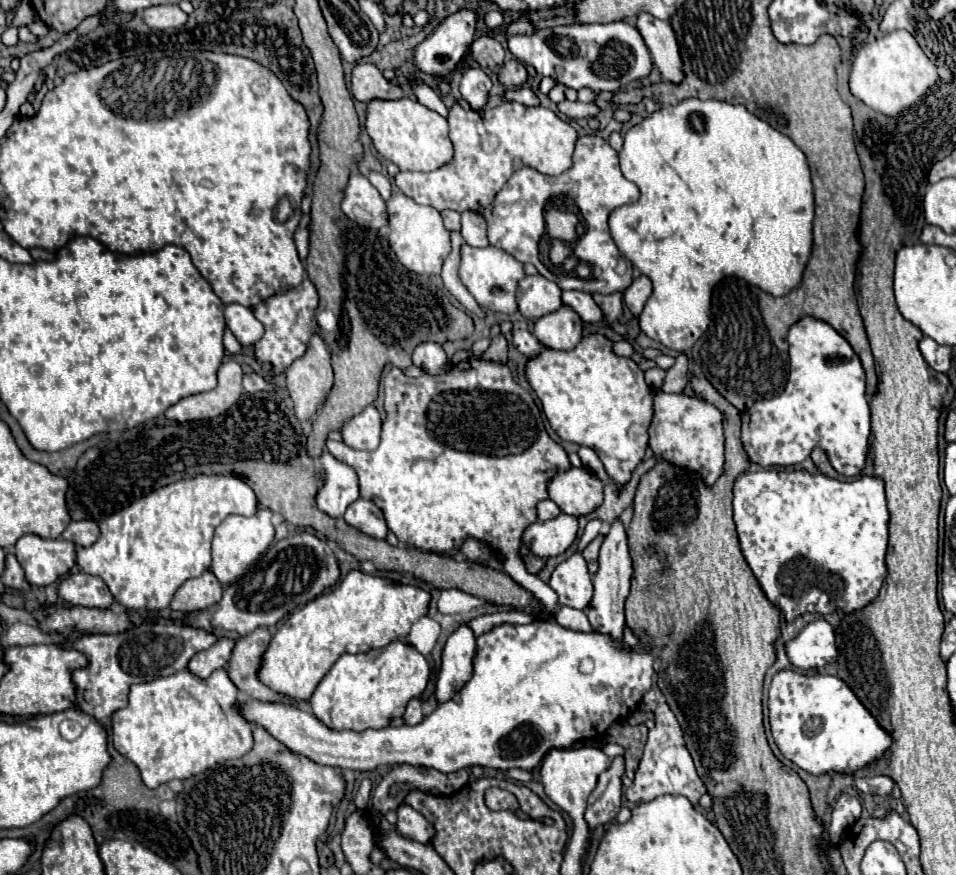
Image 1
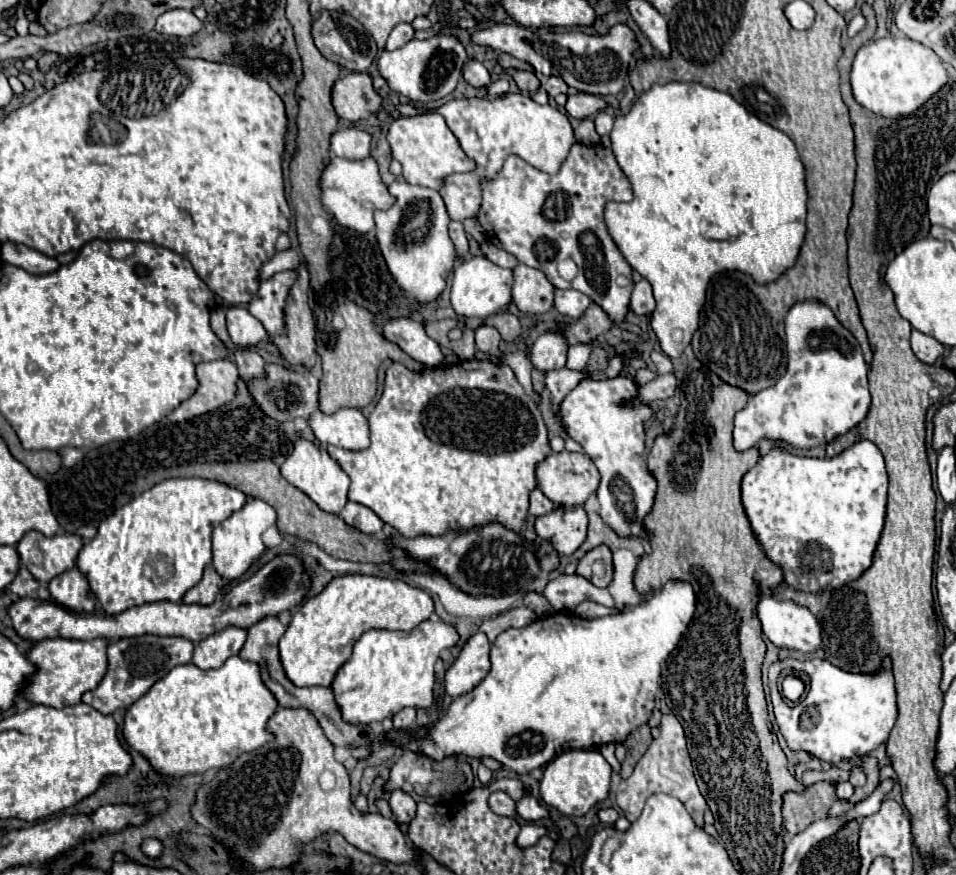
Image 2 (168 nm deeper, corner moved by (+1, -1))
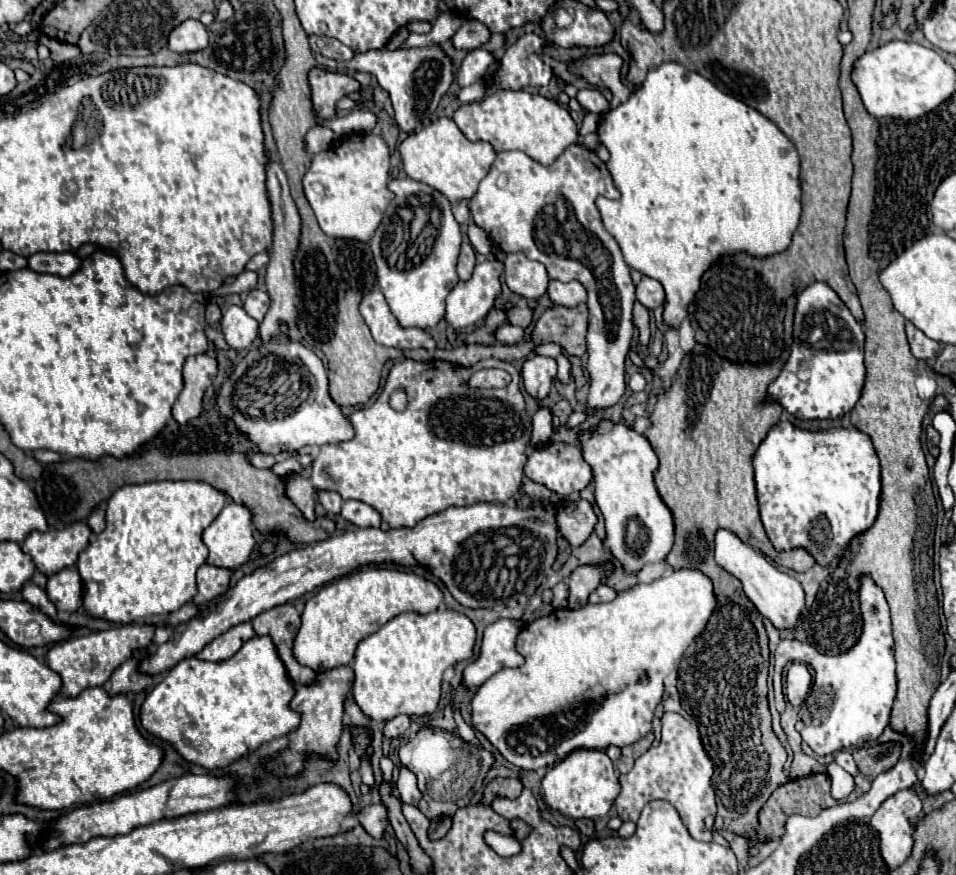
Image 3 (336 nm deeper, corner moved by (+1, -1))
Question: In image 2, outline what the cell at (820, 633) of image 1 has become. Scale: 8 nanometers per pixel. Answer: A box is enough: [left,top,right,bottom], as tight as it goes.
[757,591,821,653]

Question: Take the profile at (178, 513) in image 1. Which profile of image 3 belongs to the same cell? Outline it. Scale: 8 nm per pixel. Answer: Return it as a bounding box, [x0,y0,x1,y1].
[77,481,225,625]

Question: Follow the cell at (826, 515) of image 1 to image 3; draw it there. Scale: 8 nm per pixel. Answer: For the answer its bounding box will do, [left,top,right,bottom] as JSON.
[753,421,881,565]

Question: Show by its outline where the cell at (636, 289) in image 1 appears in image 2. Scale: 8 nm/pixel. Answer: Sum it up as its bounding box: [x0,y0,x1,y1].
[631,279,655,315]

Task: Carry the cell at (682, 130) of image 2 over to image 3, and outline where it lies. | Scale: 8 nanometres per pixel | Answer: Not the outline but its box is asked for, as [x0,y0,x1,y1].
[597,63,801,327]

